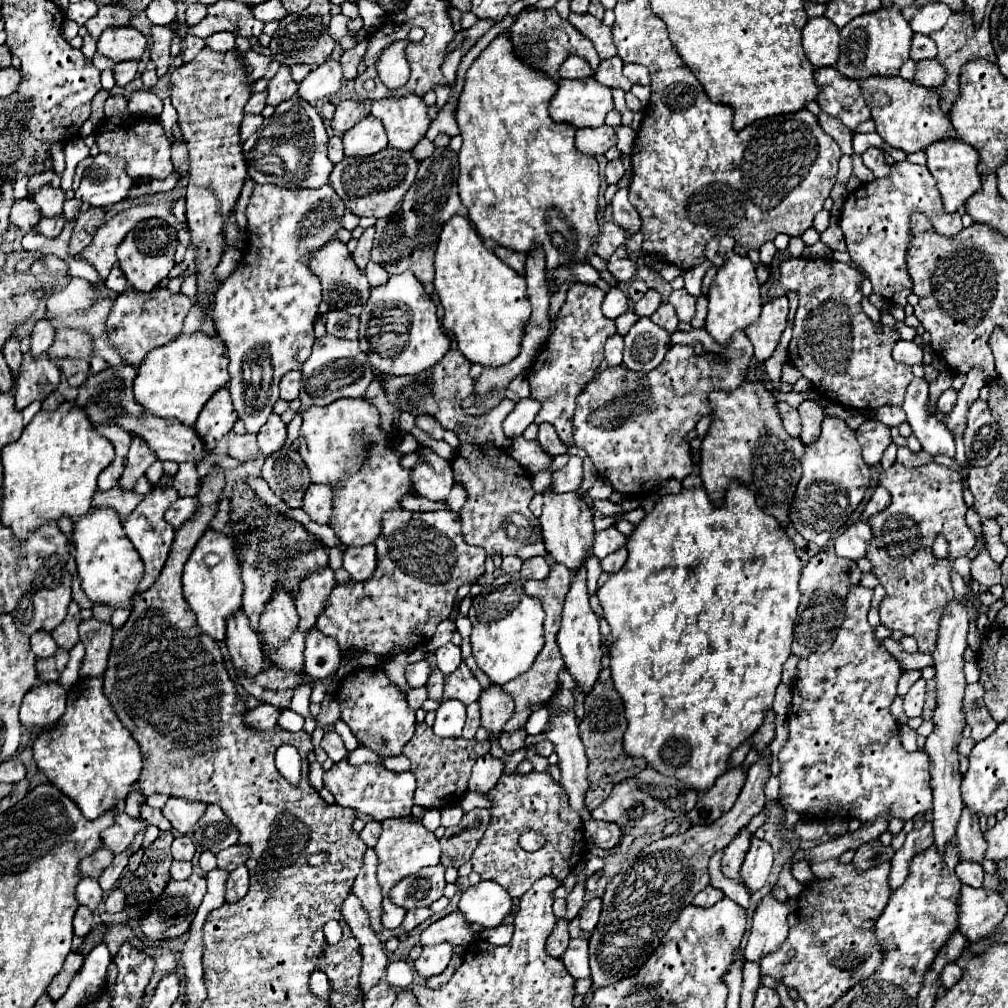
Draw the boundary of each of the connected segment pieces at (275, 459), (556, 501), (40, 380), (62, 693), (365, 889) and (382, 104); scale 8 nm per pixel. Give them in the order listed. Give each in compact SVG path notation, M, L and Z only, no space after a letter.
M274 452L264 468L262 478L268 482L272 492L282 498L290 508L302 508L302 498L308 488L310 474L298 452Z
M552 490L546 492L540 526L542 526L544 548L548 554L552 554L554 562L564 564L572 574L578 572L578 568L584 566L588 554L592 552L592 544L594 544L592 512L590 512L588 504L584 502L584 498L576 496L574 492L566 492L566 494L556 494Z
M24 354L20 374L16 378L16 408L24 410L34 400L44 400L60 384L60 370L48 356L32 358Z
M58 682L32 688L20 708L20 724L32 728L52 728L66 710L66 690Z
M366 852L364 854L364 864L362 870L354 882L352 892L360 898L362 908L368 912L370 918L370 928L374 930L374 934L382 932L382 888L378 888L378 880L376 880L376 868L378 868L378 860L374 852Z
M418 96L378 100L372 104L370 114L382 122L388 146L402 152L412 150L430 128L428 106Z

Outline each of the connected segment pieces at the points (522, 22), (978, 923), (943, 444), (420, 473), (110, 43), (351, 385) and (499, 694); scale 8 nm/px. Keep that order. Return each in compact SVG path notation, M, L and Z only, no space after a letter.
M554 8L552 10L522 10L518 14L516 24L510 28L510 38L514 40L514 50L516 50L518 58L522 58L532 68L536 68L552 78L558 78L560 64L568 56L574 56L574 54L588 60L592 72L596 72L598 64L602 62L598 52L594 50L592 42L586 36L582 36L568 20L562 20Z
M962 886L958 896L958 910L960 932L970 942L976 942L988 936L1000 924L1006 914L1006 902L994 890Z
M914 378L908 386L906 400L902 404L902 410L908 416L908 424L912 426L912 434L920 440L922 448L928 454L946 454L950 458L956 456L954 436L946 428L942 420L938 420L928 410L928 382L924 378Z
M418 446L420 462L412 468L412 486L414 490L428 500L444 500L454 482L452 482L452 466L450 460L440 458L432 448Z
M132 26L106 28L98 40L98 52L114 62L140 60L146 48L146 36Z
M330 334L316 338L314 348L306 364L302 364L302 406L324 406L340 398L362 398L368 384L374 380L374 370L366 360L366 354L360 350L358 340L342 340Z
M490 684L486 690L482 690L482 694L478 698L478 704L480 704L482 726L492 730L492 734L494 734L494 738L489 739L491 742L489 753L501 759L504 751L500 748L498 738L506 720L514 714L514 700L502 690L502 686Z

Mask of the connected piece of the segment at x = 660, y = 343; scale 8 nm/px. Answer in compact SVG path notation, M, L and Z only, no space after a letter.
M638 318L638 322L624 336L624 364L626 368L654 370L670 348L670 334L648 318Z

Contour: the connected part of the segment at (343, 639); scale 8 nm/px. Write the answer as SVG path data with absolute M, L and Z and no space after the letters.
M450 510L386 512L386 516L382 516L382 536L378 536L376 550L378 568L374 570L374 576L362 582L350 580L346 584L336 584L316 622L316 628L326 636L336 638L340 648L356 646L360 654L370 652L376 656L394 656L410 648L424 646L436 632L436 626L450 616L458 588L462 584L476 582L476 578L484 574L484 548L468 546L464 542L460 516Z

